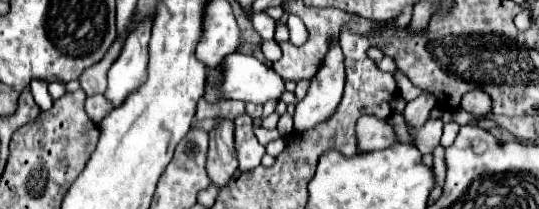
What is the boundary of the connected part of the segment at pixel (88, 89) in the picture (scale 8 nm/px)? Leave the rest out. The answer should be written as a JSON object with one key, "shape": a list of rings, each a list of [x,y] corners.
{"shape":[[[117,37],[115,43],[111,45],[111,49],[107,51],[107,55],[105,55],[99,63],[95,63],[93,67],[89,67],[89,69],[79,77],[81,87],[83,87],[83,91],[85,91],[87,95],[105,93],[105,89],[107,89],[107,71],[109,71],[111,63],[117,59],[117,55],[121,53],[121,47],[123,47],[123,39]]]}

